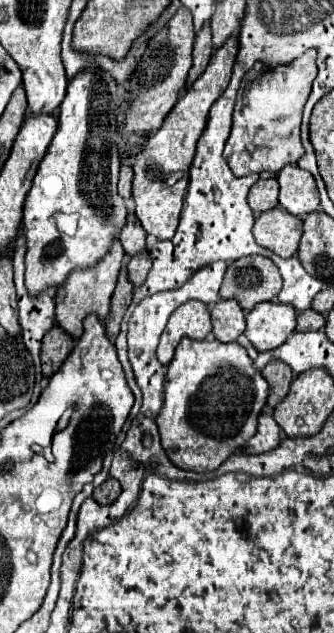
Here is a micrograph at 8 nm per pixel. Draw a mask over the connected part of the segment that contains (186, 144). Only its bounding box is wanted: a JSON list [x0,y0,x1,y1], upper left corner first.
[132,36,238,240]

